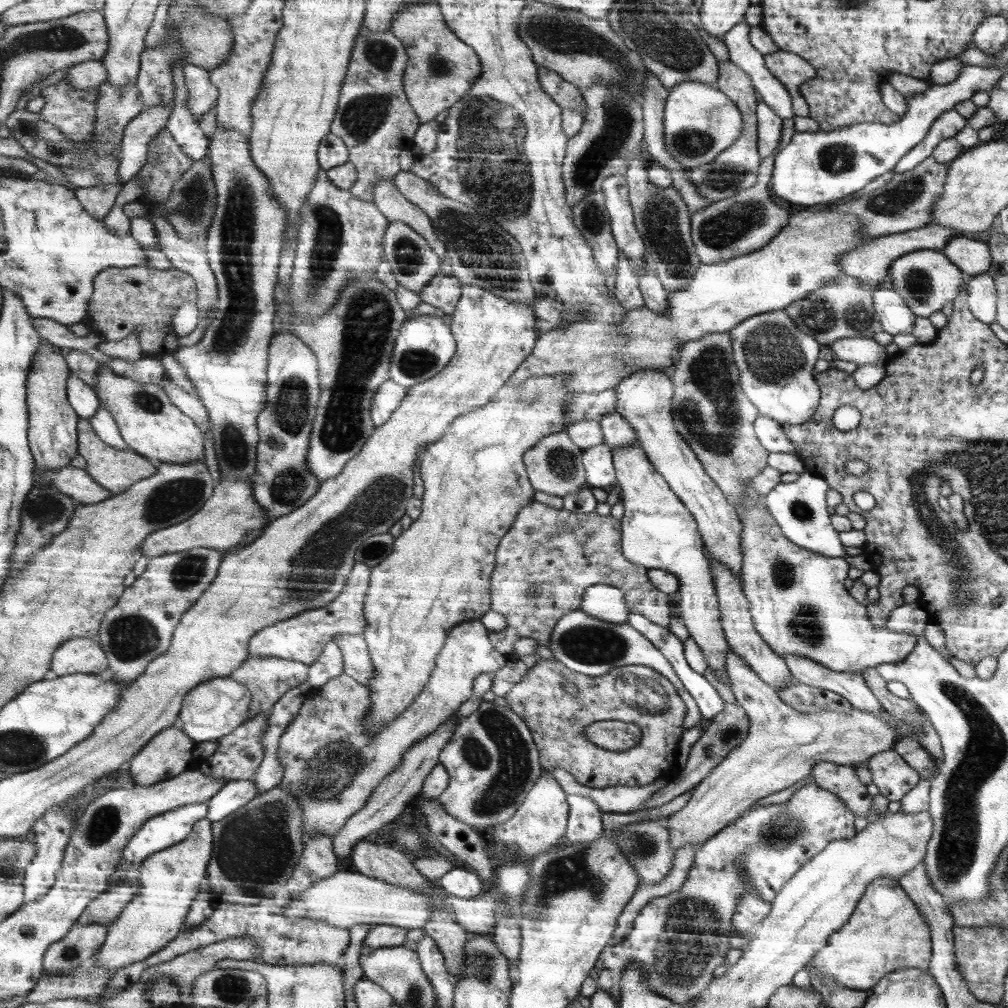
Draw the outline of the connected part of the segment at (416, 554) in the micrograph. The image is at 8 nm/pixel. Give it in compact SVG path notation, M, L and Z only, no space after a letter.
M555 374L554 376L537 376L523 382L519 388L511 388L510 384L504 384L490 403L486 403L483 407L476 407L474 411L467 415L459 416L450 424L447 431L442 435L440 440L427 446L428 456L420 456L420 473L423 479L423 487L428 488L428 492L422 495L422 512L420 516L411 521L411 525L402 533L402 535L394 540L392 553L388 558L384 559L378 566L371 567L371 576L366 600L364 600L364 619L366 619L366 628L363 632L363 639L367 642L367 649L373 669L376 670L374 678L367 684L367 688L371 690L372 708L368 710L366 718L366 735L368 732L375 734L379 732L387 722L392 722L398 718L403 712L415 702L415 698L423 692L423 688L431 679L432 672L435 670L435 659L438 658L439 652L442 650L450 634L452 627L459 626L462 623L479 620L488 610L491 609L491 576L495 571L497 562L498 547L507 532L514 526L516 518L522 508L532 502L534 488L530 486L531 479L527 476L527 470L524 470L522 464L522 454L527 452L540 439L546 438L548 435L554 435L557 432L566 432L570 421L567 420L567 408L570 406L572 394L566 391L565 374Z

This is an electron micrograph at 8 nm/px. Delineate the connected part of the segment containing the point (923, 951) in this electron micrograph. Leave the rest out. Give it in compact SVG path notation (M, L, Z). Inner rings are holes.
M883 876L867 887L848 922L830 936L827 946L815 954L805 969L814 970L814 975L820 979L835 978L838 984L868 992L891 972L912 967L926 971L933 950L931 926L915 901L898 880Z

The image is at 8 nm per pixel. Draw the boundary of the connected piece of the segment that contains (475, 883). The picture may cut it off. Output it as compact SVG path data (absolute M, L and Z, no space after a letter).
M456 866L438 879L438 886L454 896L467 899L478 896L485 889L482 878L464 866Z

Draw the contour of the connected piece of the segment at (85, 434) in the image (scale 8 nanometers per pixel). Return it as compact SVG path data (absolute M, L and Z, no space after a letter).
M80 418L78 424L78 449L87 462L85 471L91 473L94 479L107 488L114 495L127 491L134 483L139 480L148 478L155 474L158 468L150 463L146 457L139 455L130 448L120 450L107 445L103 440L100 440L99 435L92 428L89 419Z

